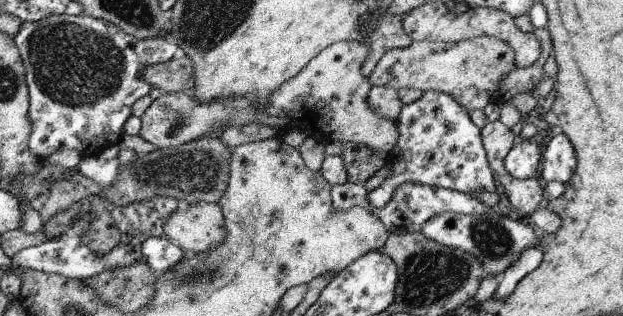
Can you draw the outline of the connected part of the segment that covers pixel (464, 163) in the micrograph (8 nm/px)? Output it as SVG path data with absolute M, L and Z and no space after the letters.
M433 90L424 92L413 103L402 105L396 122L397 145L385 156L389 177L377 189L368 192L371 205L385 207L403 183L451 189L469 194L472 198L481 191L495 192L494 172L483 147L480 129L473 123L470 114L451 95Z

